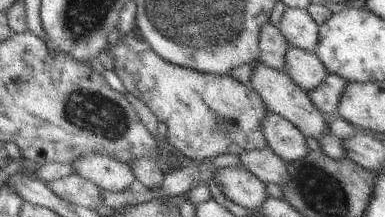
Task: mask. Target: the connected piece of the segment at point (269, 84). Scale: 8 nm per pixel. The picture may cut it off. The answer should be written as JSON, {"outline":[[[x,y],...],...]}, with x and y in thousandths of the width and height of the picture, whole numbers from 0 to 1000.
{"outline":[[[673,276],[668,286],[665,318],[655,327],[649,401],[675,438],[675,456],[686,470],[696,516],[722,521],[722,530],[756,558],[758,576],[766,576],[790,618],[792,636],[813,631],[826,645],[829,631],[855,604],[855,544],[831,521],[831,507],[821,502],[821,484],[810,484],[800,424],[769,392],[756,355],[732,323],[706,318]]]}

